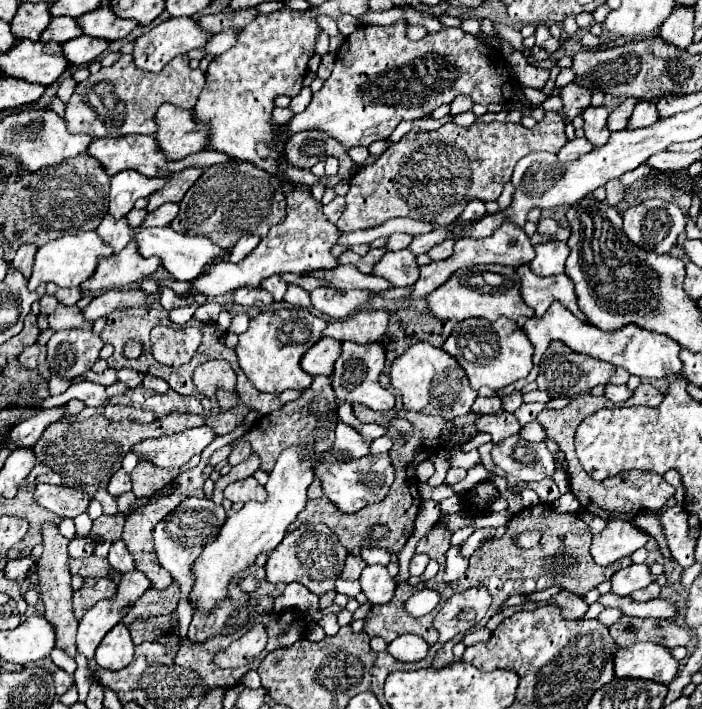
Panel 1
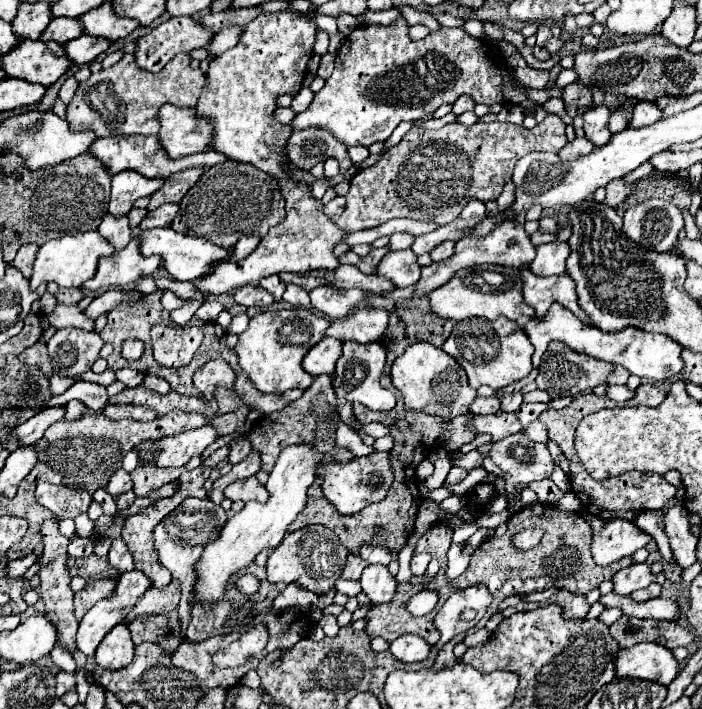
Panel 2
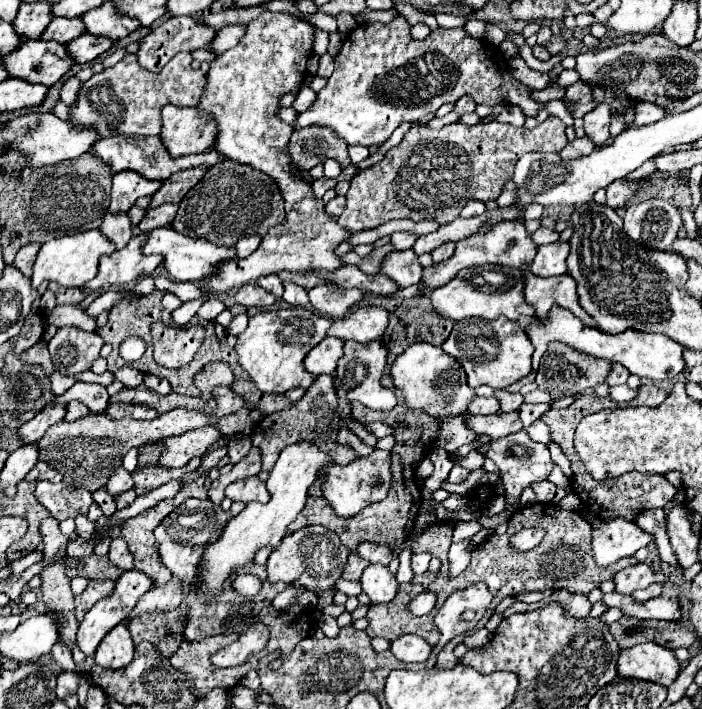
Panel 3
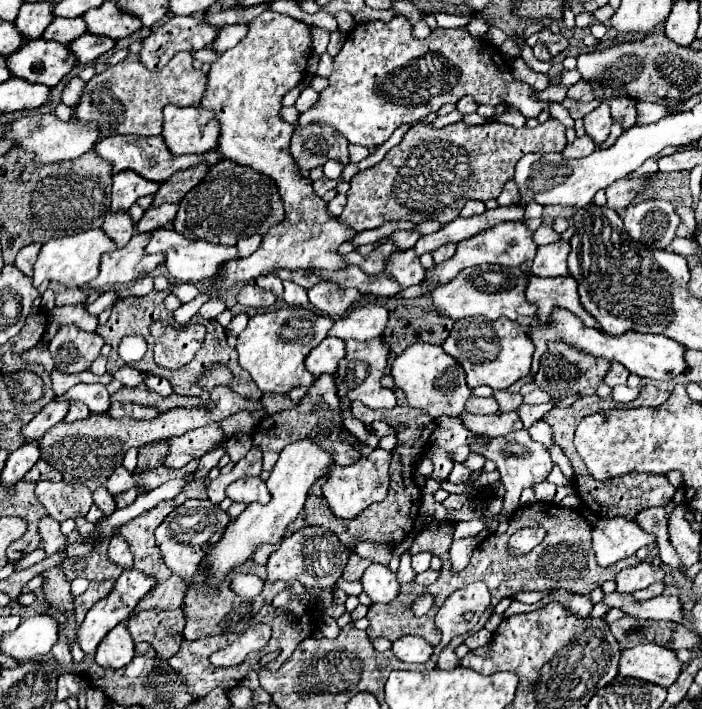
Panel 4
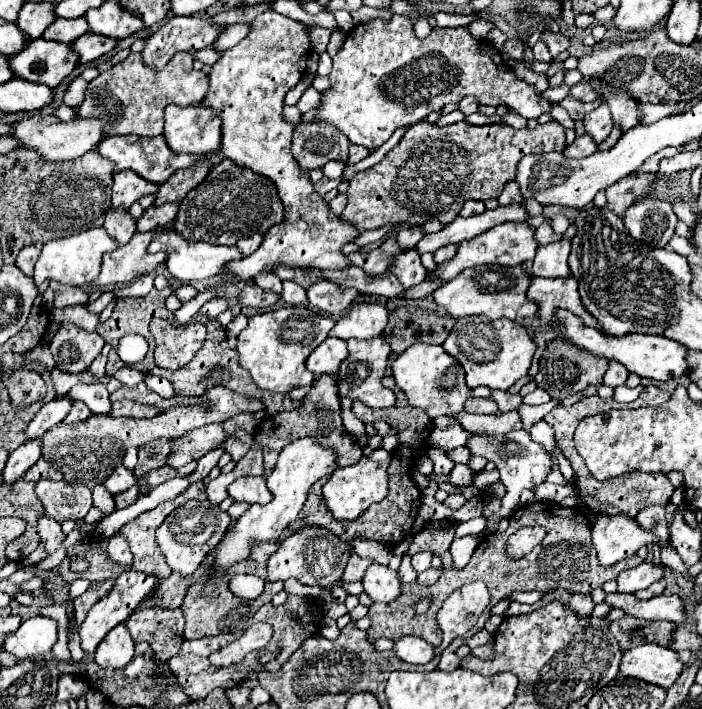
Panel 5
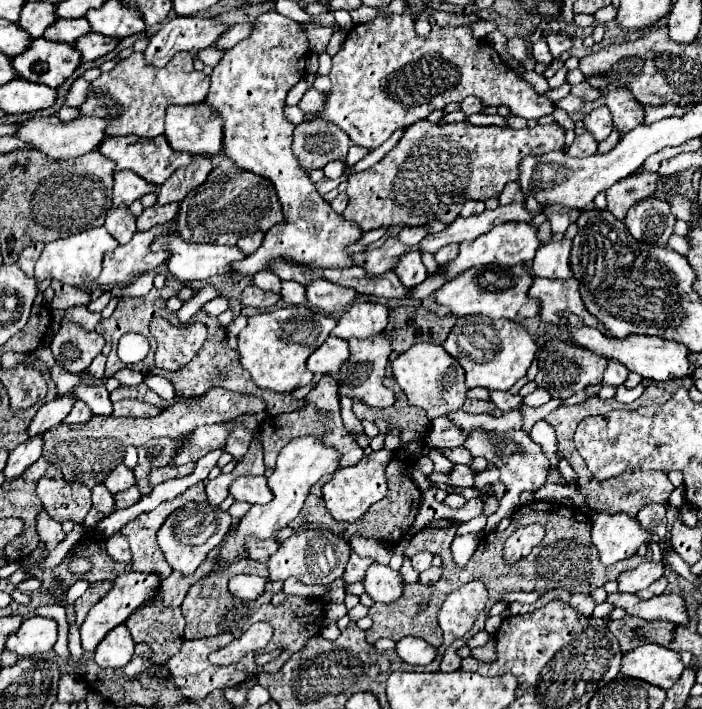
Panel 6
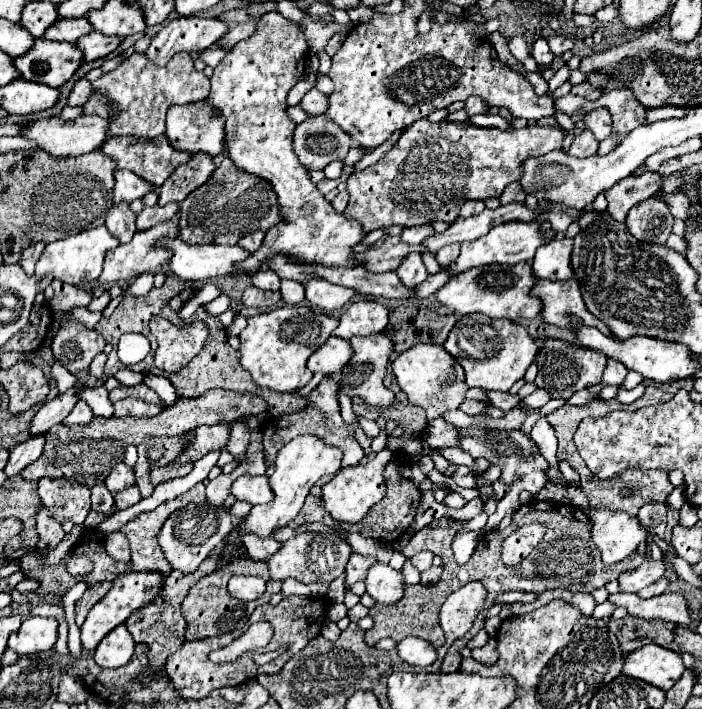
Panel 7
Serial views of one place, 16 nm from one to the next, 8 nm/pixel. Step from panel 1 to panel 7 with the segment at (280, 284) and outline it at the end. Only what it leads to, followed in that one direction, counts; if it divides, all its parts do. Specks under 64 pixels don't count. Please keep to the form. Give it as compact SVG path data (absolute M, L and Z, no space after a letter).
M260 270L252 276L252 284L262 288L262 290L272 290L278 292L280 290L280 278L272 272L272 270Z

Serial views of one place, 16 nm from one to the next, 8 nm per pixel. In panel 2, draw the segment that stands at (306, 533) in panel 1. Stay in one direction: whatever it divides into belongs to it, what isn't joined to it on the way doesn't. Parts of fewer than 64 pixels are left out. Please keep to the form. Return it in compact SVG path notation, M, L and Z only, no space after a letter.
M312 524L312 526L302 526L294 532L290 532L280 546L276 546L266 562L266 572L268 572L268 582L302 582L308 584L308 590L314 594L324 594L328 590L334 590L334 582L340 578L342 568L346 564L348 550L340 544L338 536L332 534L330 528L324 524Z

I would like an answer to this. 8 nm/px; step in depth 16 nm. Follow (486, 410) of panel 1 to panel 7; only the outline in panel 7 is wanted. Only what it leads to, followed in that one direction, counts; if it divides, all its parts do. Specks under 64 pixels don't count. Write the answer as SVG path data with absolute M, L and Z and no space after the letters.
M465 400L461 405L460 410L466 414L478 415L481 414L487 405L493 406L489 401L478 401L478 400Z

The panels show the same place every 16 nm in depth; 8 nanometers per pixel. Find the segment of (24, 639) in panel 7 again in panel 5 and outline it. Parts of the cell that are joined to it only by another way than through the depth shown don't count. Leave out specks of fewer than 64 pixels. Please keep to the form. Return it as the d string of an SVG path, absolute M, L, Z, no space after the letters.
M32 616L20 624L16 632L6 634L2 650L16 660L34 660L52 650L56 644L56 620L48 616Z

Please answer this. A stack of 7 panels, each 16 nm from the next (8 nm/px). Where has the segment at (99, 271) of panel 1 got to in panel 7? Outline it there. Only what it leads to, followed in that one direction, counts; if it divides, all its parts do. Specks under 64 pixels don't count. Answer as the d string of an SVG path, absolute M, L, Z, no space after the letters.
M176 214L168 222L156 224L146 232L136 232L128 244L120 244L116 250L108 252L98 282L100 284L130 282L144 272L156 272L156 268L168 262L172 252L152 250L152 244L162 236L178 236L178 218L180 214Z

